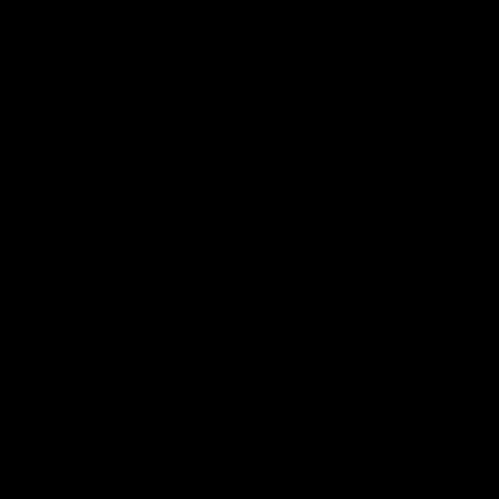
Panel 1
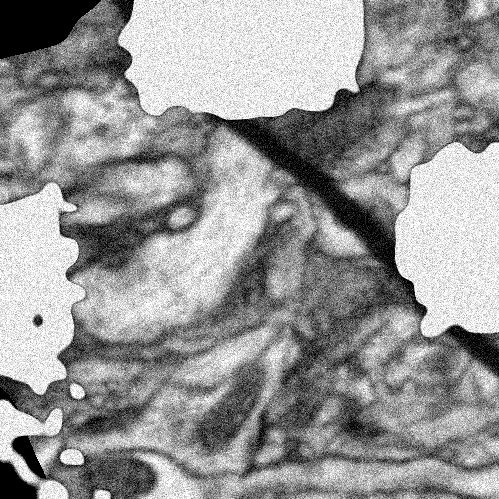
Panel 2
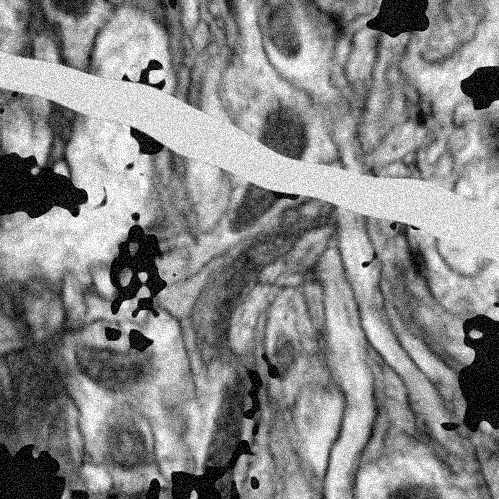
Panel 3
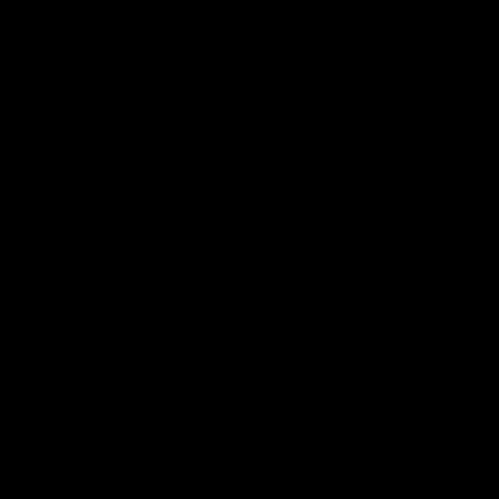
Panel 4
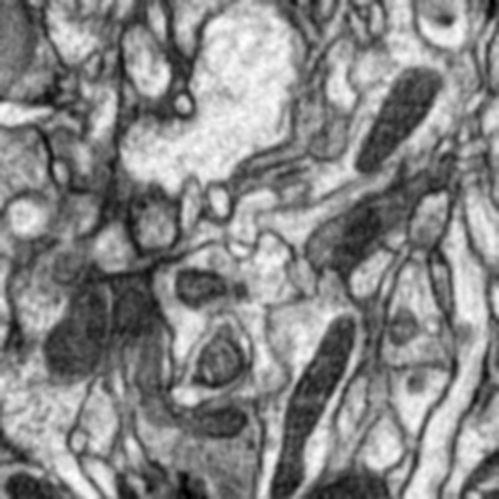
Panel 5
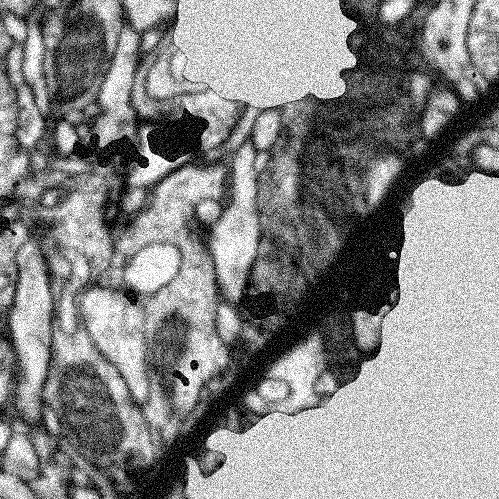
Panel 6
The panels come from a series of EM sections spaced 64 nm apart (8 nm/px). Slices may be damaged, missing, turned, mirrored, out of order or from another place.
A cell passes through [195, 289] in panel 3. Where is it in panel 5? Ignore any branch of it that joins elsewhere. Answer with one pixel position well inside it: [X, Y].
[293, 225]

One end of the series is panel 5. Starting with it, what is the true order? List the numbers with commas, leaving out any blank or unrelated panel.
5, 3, 2, 6

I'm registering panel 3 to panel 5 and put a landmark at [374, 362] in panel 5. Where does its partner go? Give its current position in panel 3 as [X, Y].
[268, 412]

